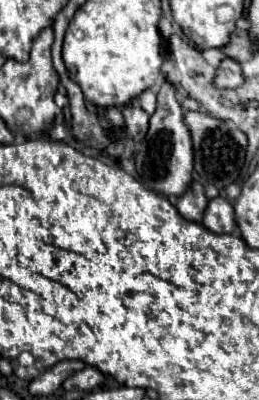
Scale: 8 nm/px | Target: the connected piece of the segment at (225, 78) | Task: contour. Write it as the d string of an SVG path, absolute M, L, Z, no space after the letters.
M225 57L215 71L213 85L217 85L219 89L231 89L231 87L239 87L241 83L243 83L243 75L241 75L239 63Z

